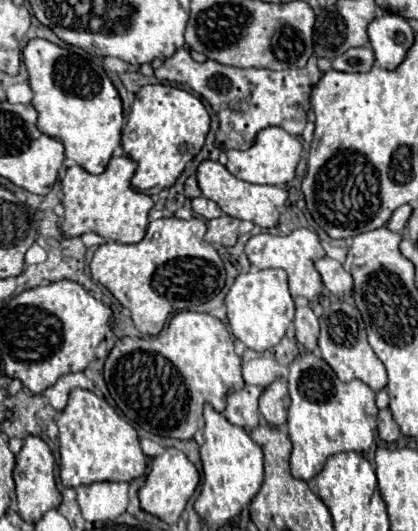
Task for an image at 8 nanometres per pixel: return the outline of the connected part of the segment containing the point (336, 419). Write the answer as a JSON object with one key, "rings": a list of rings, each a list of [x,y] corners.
{"rings":[[[307,352],[289,366],[289,438],[293,442],[291,474],[311,480],[325,460],[339,452],[365,452],[375,440],[375,392],[361,380],[341,382],[331,366],[317,354]]]}

